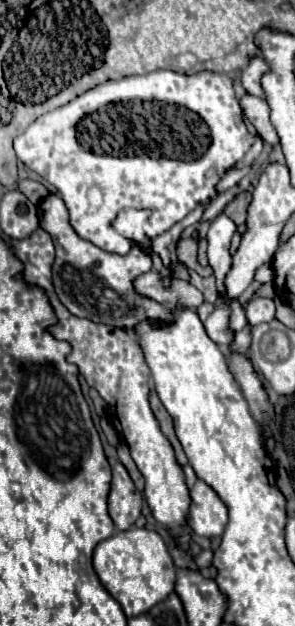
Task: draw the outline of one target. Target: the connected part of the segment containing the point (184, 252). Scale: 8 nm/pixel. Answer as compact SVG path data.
M181 239L176 245L176 256L179 263L192 269L202 277L213 275L212 268L201 266L197 261L198 243L193 239Z

